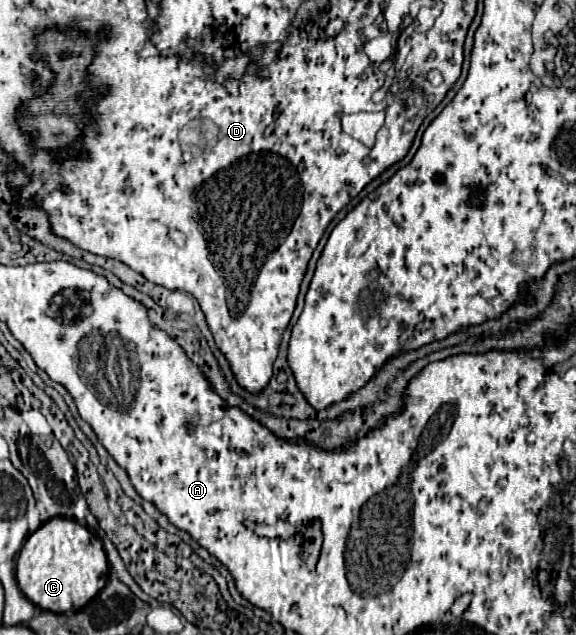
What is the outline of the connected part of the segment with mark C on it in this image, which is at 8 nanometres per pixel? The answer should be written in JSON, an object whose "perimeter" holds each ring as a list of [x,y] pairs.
{"perimeter":[[[52,518],[32,532],[16,562],[20,590],[42,610],[70,612],[88,604],[106,584],[108,558],[102,542],[84,526],[68,518]]]}

